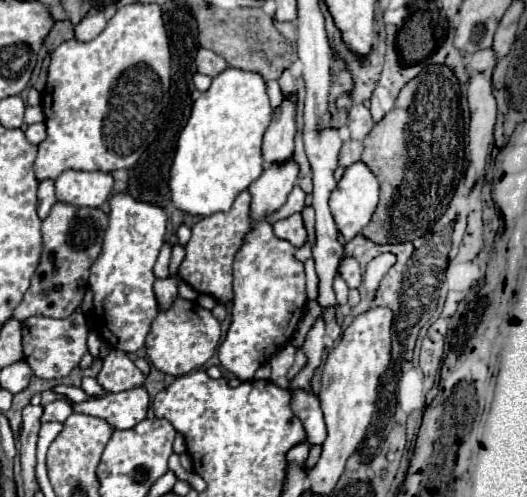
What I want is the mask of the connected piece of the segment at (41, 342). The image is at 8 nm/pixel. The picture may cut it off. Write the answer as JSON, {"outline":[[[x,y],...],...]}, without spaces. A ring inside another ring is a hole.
{"outline":[[[74,311],[66,319],[52,319],[52,317],[28,317],[22,321],[22,345],[24,345],[24,359],[32,367],[34,375],[40,379],[62,379],[70,375],[74,367],[78,367],[80,359],[88,353],[86,347],[88,327],[86,319],[80,311]]]}

